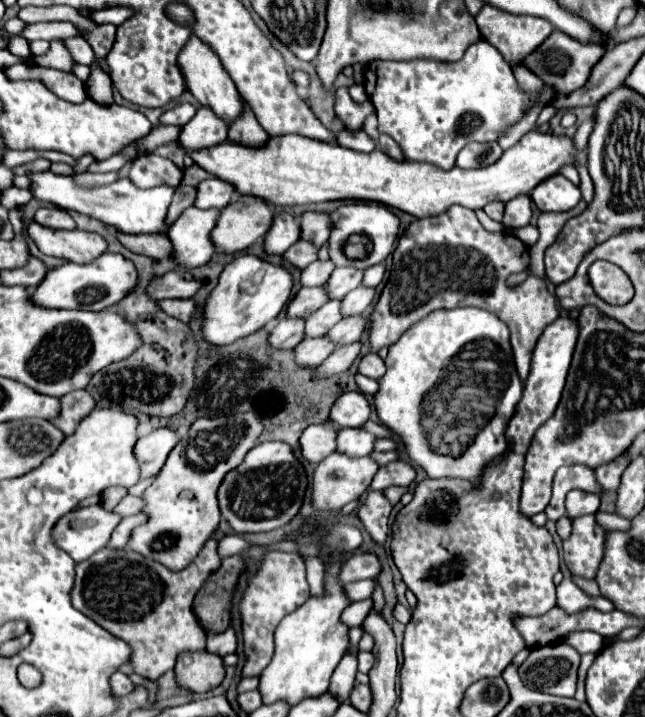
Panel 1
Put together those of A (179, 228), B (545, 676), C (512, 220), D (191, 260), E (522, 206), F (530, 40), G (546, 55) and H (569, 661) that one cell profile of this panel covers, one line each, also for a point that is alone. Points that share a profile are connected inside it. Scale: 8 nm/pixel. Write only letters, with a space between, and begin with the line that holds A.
A D
B H
C E
F
G

